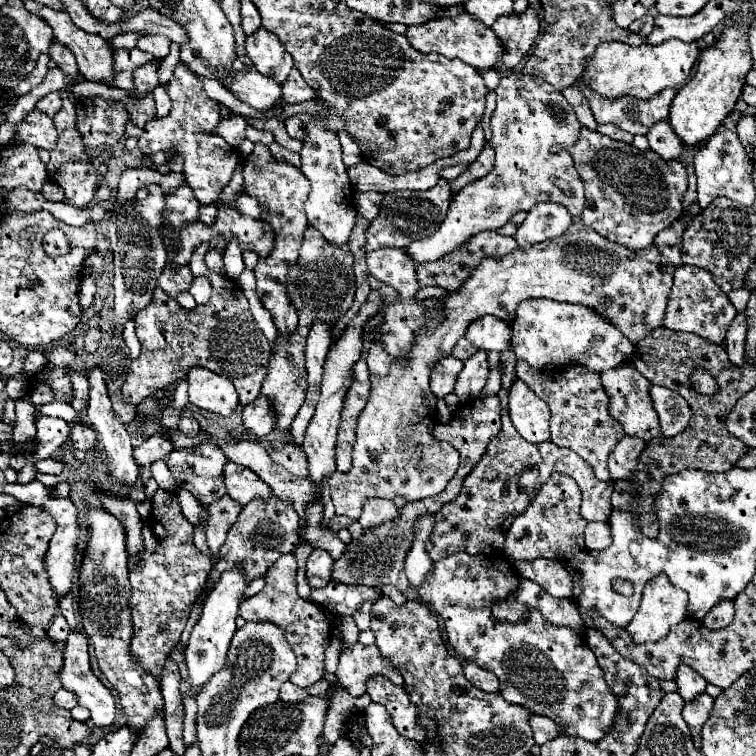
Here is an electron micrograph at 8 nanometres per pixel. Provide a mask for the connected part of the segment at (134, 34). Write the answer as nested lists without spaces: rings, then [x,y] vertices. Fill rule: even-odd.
[[[128,31],[128,33],[120,33],[120,35],[116,35],[116,37],[112,37],[110,39],[110,45],[112,45],[112,49],[116,47],[116,49],[132,49],[132,47],[136,47],[136,41],[142,37],[144,33],[138,33],[138,31]]]

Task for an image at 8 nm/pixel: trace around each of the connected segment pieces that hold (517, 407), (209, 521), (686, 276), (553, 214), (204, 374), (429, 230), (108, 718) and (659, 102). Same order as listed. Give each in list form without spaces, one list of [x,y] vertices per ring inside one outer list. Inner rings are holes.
[[[516,379],[510,387],[508,413],[516,431],[530,443],[550,441],[550,409],[540,397],[536,397],[528,385]]]
[[[224,495],[222,499],[218,499],[216,503],[206,507],[208,517],[202,519],[202,525],[206,529],[206,545],[210,547],[214,557],[220,555],[224,537],[226,537],[228,529],[236,523],[236,517],[240,515],[240,511],[242,511],[242,507],[230,495]]]
[[[680,265],[674,271],[674,285],[666,307],[664,327],[672,331],[694,333],[714,343],[714,341],[724,341],[724,335],[734,317],[736,317],[734,305],[730,303],[726,293],[720,293],[720,289],[716,289],[716,283],[712,281],[708,271],[700,271],[692,265]]]
[[[540,203],[536,205],[536,209],[530,209],[526,221],[520,225],[514,239],[518,241],[520,247],[536,245],[558,237],[568,229],[570,223],[572,217],[568,217],[566,209],[560,209],[558,205],[552,203]]]
[[[192,367],[188,371],[188,399],[194,407],[218,415],[232,415],[238,407],[238,395],[230,379],[208,369]]]
[[[438,179],[436,187],[428,191],[398,191],[384,195],[380,215],[368,227],[366,249],[368,251],[386,249],[386,247],[400,249],[400,247],[408,247],[416,239],[424,239],[432,235],[440,227],[440,221],[444,221],[444,213],[448,211],[450,201],[452,201],[452,189],[444,179]]]
[[[70,633],[66,647],[72,647],[72,651],[64,651],[64,667],[60,671],[60,681],[68,691],[78,693],[78,705],[86,707],[92,713],[92,725],[96,727],[110,727],[116,717],[116,703],[114,695],[108,687],[100,683],[100,679],[92,673],[90,667],[90,655],[88,655],[88,641],[84,633]]]
[[[588,89],[582,93],[592,107],[596,123],[612,123],[632,135],[646,135],[652,125],[666,121],[670,103],[676,95],[674,89],[664,89],[664,93],[658,93],[652,101],[636,101],[634,97],[622,97],[620,101],[600,101],[600,97],[592,97]]]

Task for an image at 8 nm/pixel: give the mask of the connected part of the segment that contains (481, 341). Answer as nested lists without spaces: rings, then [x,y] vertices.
[[[480,317],[476,319],[468,331],[466,337],[478,345],[480,349],[486,351],[504,351],[510,347],[510,339],[512,339],[512,329],[510,325],[504,325],[502,319],[496,317]]]

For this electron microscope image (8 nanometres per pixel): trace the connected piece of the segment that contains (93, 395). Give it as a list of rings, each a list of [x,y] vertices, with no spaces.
[[[92,369],[90,371],[90,399],[88,399],[88,411],[86,411],[86,417],[90,421],[90,425],[96,429],[96,433],[100,435],[102,439],[102,445],[106,449],[106,455],[108,455],[108,465],[110,465],[110,473],[118,479],[118,481],[126,481],[128,485],[134,485],[136,479],[138,479],[138,465],[132,457],[132,445],[130,445],[130,435],[126,431],[126,427],[120,423],[120,419],[116,417],[114,409],[112,409],[112,403],[110,403],[110,397],[108,397],[108,389],[104,385],[104,377],[102,377],[102,371],[100,369]]]

